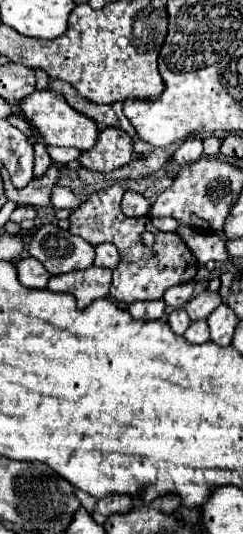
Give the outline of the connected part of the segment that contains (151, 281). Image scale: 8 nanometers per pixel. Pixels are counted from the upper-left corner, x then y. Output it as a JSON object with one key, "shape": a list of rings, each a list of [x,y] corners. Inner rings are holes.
{"shape":[[[119,185],[105,187],[91,193],[69,217],[69,231],[83,237],[91,245],[113,243],[121,255],[119,267],[113,271],[113,283],[109,297],[117,303],[131,305],[135,301],[161,299],[163,293],[173,287],[191,281],[197,275],[197,261],[189,253],[187,245],[177,233],[163,233],[151,225],[147,217],[125,217],[121,211],[123,189]],[[151,231],[155,235],[155,245],[147,249],[141,245],[141,233]]]}

